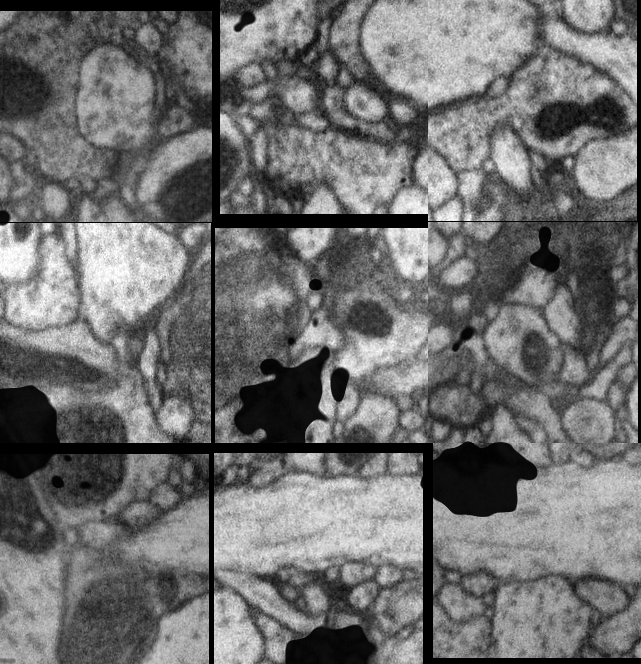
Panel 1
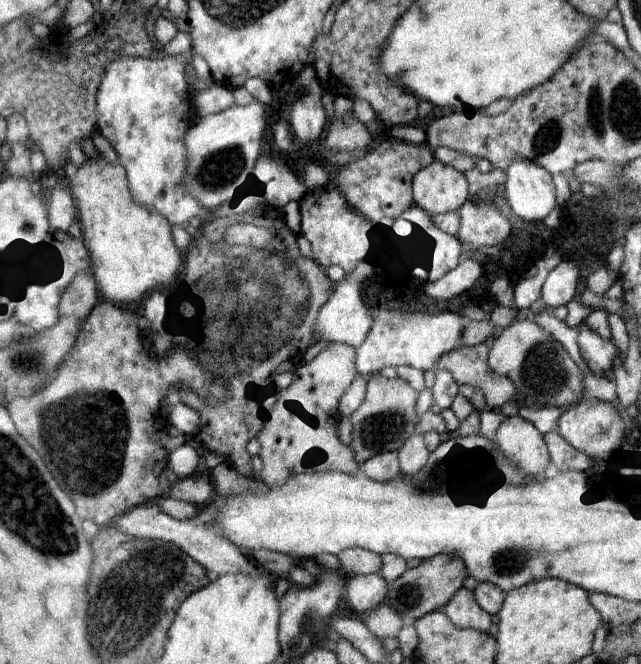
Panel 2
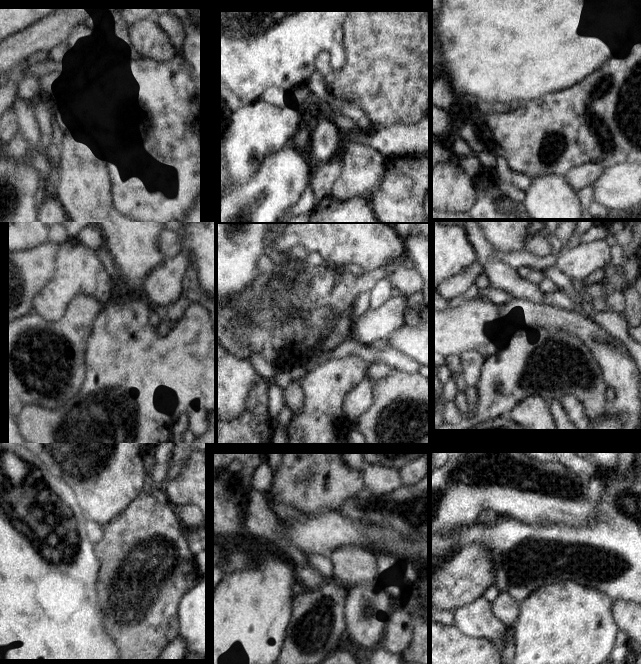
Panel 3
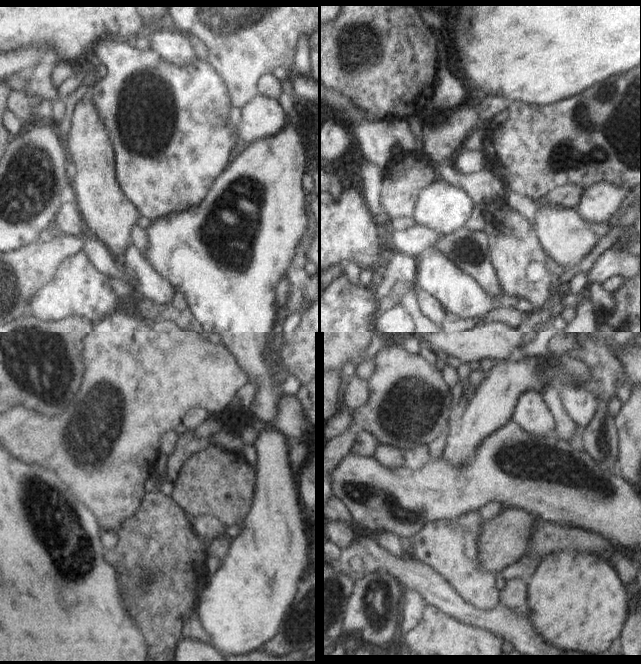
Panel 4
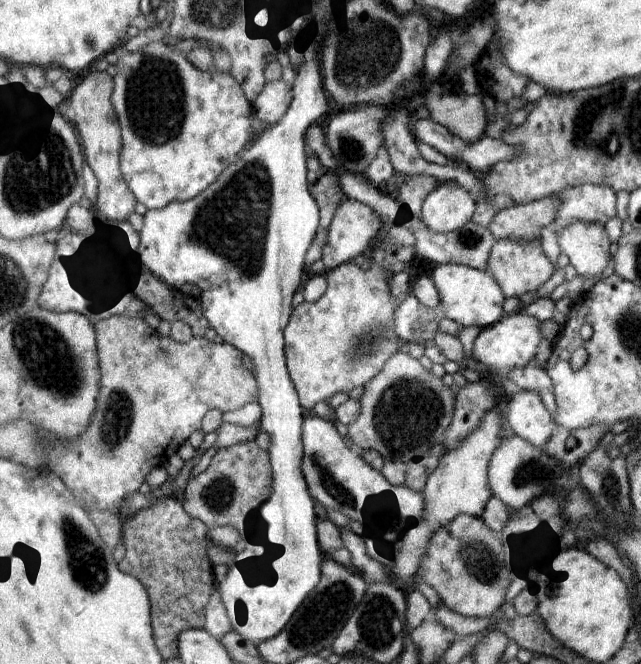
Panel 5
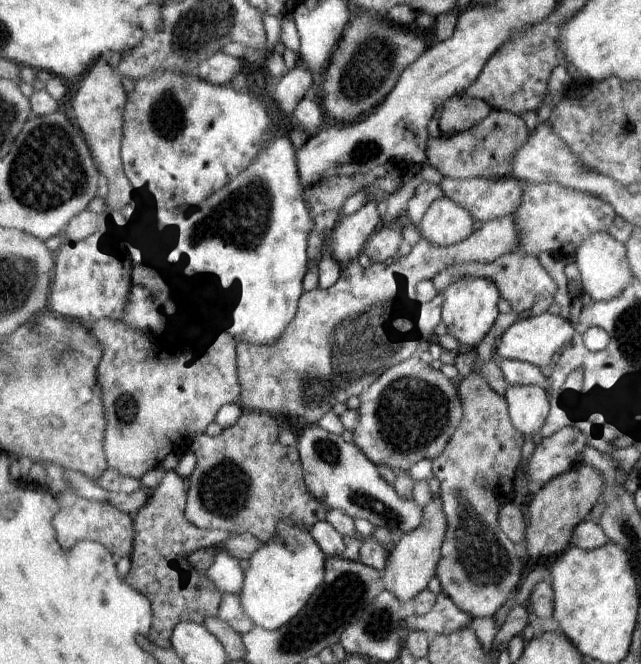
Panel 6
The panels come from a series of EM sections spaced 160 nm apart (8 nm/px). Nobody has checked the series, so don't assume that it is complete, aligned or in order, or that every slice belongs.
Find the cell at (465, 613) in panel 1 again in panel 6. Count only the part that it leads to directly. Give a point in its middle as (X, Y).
(478, 473)

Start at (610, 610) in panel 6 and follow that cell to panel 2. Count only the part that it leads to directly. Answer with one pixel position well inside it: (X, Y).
(548, 625)

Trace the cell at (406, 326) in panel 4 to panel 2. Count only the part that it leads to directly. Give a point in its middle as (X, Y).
(346, 319)

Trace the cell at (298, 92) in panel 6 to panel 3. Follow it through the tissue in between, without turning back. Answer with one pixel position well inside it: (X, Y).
(256, 130)

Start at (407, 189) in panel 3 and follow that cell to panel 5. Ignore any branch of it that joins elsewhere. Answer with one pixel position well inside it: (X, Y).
(412, 195)

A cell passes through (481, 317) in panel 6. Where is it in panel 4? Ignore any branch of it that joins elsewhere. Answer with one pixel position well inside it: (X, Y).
(463, 297)

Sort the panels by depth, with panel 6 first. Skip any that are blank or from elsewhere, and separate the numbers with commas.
6, 5, 4, 3, 2, 1

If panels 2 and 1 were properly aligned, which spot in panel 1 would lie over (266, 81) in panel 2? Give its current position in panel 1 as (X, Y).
(272, 73)

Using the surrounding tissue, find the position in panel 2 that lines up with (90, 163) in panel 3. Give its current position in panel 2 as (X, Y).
(104, 154)

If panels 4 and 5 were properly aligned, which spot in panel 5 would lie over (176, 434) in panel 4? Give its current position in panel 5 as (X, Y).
(182, 437)

